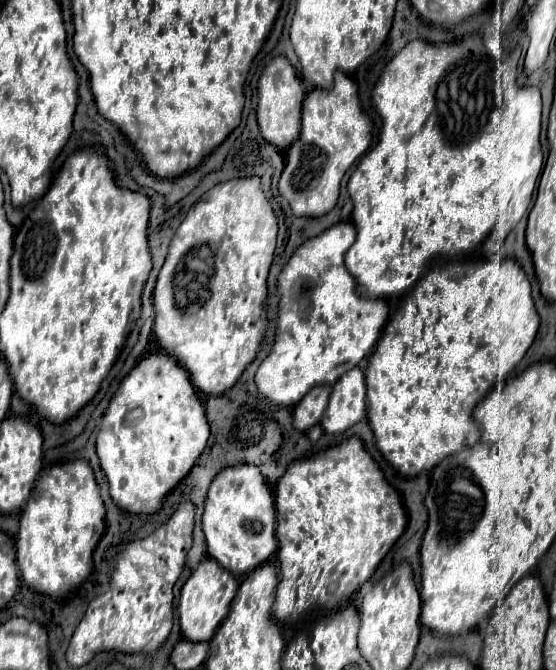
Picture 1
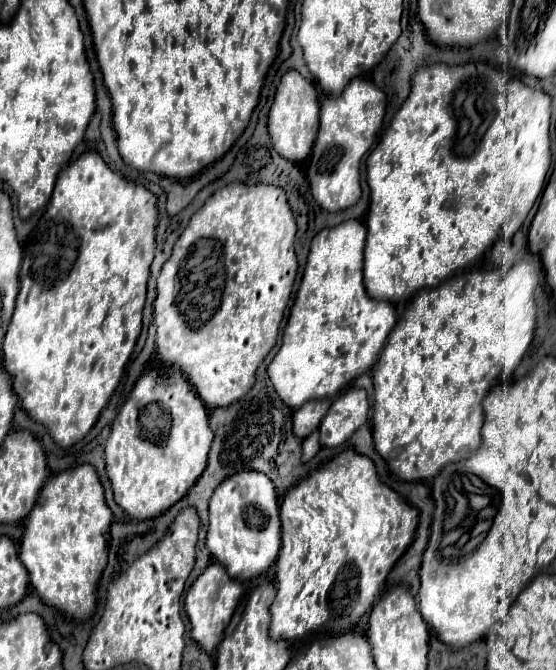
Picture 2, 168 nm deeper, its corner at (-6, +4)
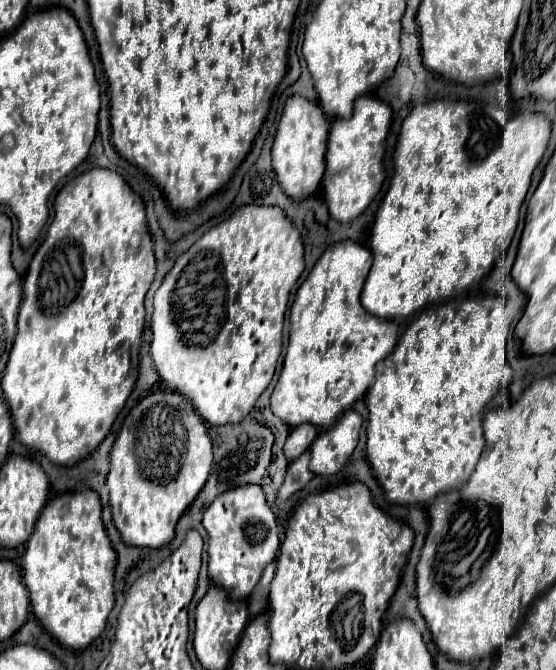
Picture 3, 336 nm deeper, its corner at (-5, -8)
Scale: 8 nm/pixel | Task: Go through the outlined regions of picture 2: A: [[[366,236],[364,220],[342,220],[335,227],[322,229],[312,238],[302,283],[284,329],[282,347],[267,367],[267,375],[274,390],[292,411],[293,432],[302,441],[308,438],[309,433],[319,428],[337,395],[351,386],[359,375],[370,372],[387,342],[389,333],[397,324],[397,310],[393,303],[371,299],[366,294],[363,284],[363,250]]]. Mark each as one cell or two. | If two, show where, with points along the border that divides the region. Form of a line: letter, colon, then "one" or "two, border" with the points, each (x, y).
A: two, border (331, 401), (329, 399), (311, 399), (292, 411)

